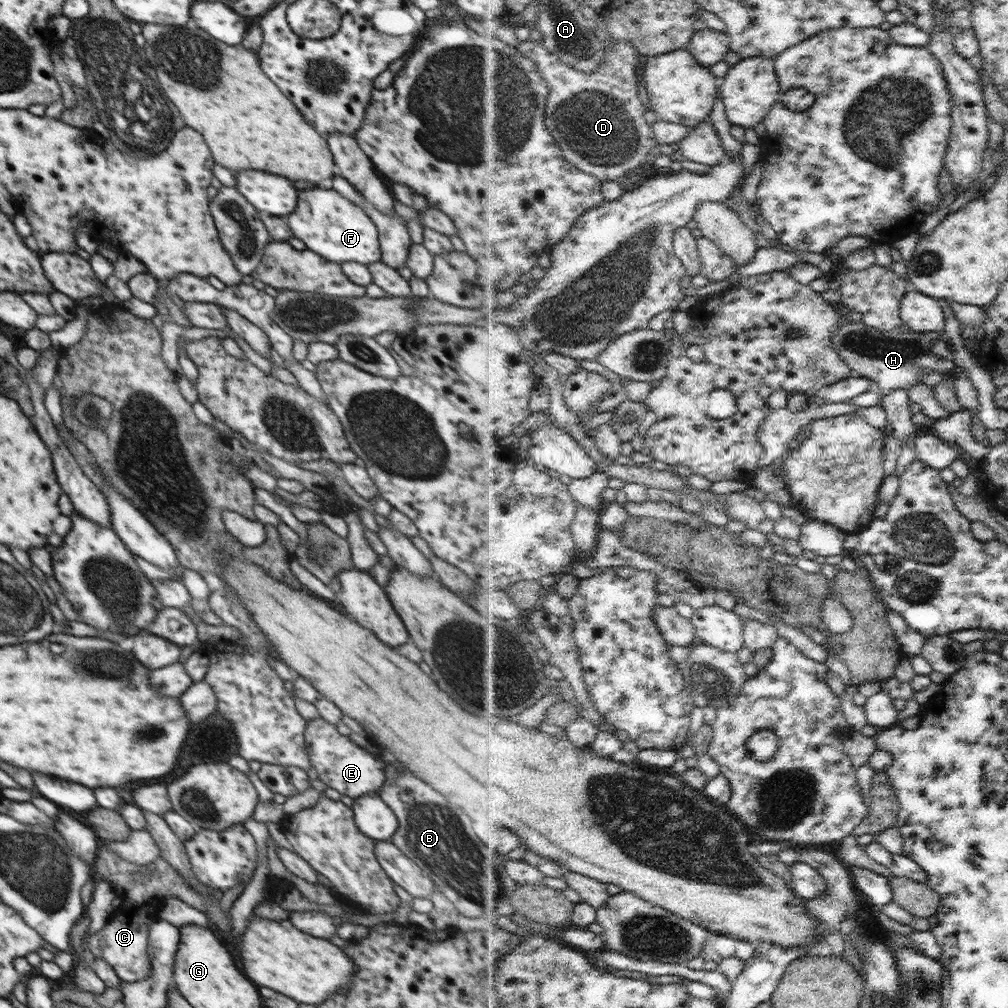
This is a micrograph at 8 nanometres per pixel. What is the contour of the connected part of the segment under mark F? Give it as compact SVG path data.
M300 190L298 208L292 212L292 216L286 218L286 224L293 236L300 238L308 246L308 250L320 254L330 262L342 264L346 260L352 260L368 265L381 260L379 234L374 222L364 214L362 208L334 190Z

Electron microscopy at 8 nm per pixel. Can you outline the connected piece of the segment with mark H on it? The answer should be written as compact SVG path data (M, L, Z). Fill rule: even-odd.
M844 318L843 325L836 333L834 344L846 359L853 373L857 376L871 378L884 392L892 393L893 390L905 388L910 390L917 384L926 380L924 369L948 372L956 367L954 361L949 360L939 350L935 349L935 343L941 340L941 333L921 333L911 329L900 332L898 336L890 336L886 331L868 326L864 320L850 323L849 318Z

